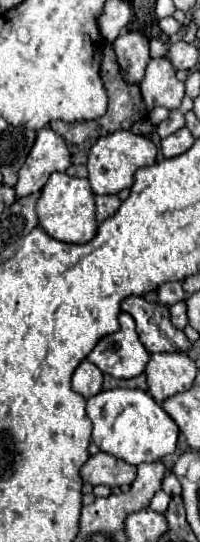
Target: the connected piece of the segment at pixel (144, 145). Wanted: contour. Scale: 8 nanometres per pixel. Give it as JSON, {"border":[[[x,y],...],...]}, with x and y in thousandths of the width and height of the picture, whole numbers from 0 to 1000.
{"border":[[[580,242],[560,249],[500,253],[440,286],[440,334],[460,341],[470,356],[530,356],[570,360],[610,349],[650,349],[670,338],[670,319],[700,308],[770,304],[790,290],[780,268],[710,249],[670,249],[660,242]]]}

